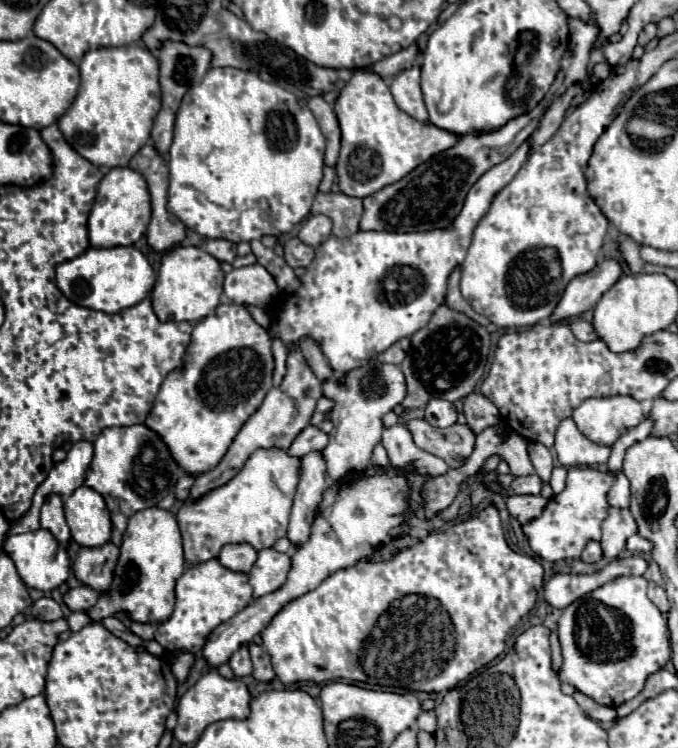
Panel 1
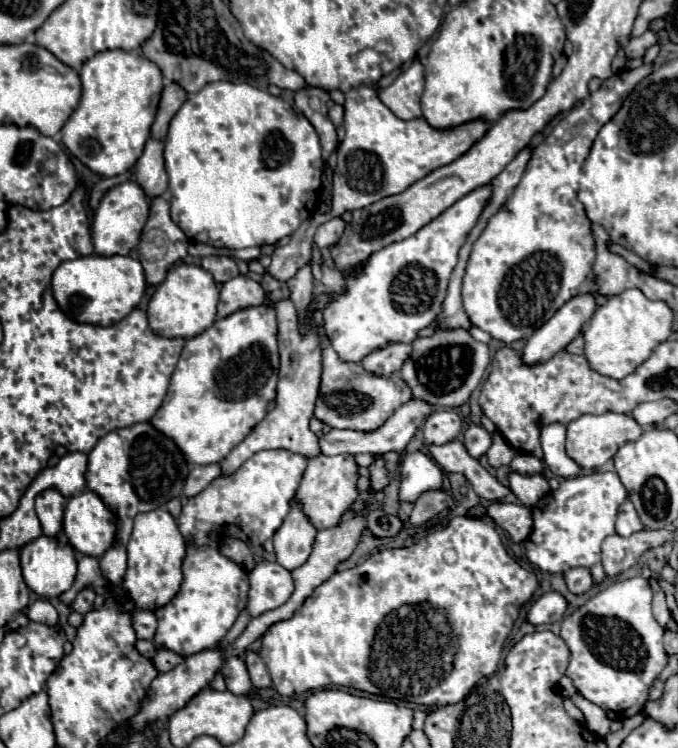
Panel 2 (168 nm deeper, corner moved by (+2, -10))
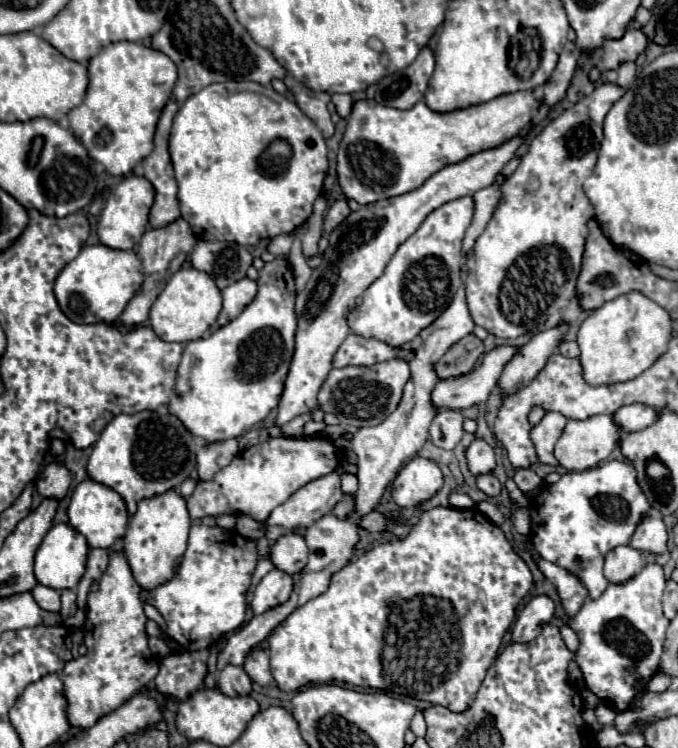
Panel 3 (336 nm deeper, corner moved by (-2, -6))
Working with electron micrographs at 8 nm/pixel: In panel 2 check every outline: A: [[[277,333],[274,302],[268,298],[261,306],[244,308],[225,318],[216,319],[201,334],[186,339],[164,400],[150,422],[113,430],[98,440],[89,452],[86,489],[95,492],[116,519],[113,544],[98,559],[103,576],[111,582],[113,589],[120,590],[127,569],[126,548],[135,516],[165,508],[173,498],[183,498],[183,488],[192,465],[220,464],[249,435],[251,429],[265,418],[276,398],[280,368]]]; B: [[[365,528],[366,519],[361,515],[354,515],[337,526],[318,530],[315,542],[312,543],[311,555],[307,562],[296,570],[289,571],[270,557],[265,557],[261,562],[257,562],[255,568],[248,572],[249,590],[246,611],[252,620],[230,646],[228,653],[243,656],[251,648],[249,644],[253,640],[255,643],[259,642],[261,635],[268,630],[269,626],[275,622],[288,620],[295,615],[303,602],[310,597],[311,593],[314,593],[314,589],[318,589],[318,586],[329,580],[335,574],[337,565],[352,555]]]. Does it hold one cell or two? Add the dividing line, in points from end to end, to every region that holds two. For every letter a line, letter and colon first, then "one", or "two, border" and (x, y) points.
A: two, border (150, 422), (174, 443), (190, 466)
B: two, border (291, 571), (293, 588), (286, 600), (281, 605), (269, 609), (252, 619)

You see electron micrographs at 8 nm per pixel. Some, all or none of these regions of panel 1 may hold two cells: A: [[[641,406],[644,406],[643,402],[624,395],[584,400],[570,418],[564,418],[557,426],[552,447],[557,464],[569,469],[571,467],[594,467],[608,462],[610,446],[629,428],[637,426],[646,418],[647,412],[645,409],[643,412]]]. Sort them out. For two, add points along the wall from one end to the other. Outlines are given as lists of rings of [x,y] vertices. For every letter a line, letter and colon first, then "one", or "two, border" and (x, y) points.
A: two, border (570, 418), (585, 436), (595, 443), (609, 447)

